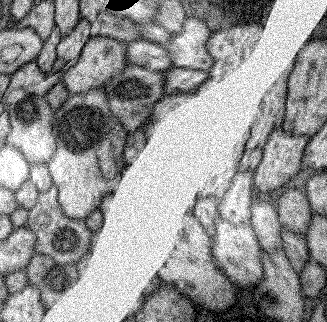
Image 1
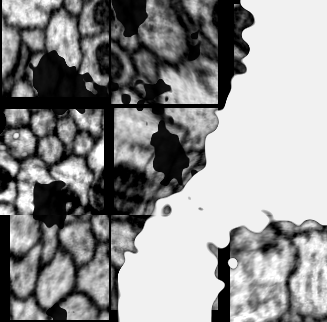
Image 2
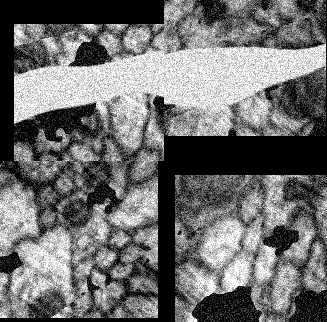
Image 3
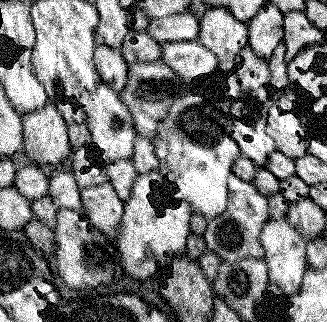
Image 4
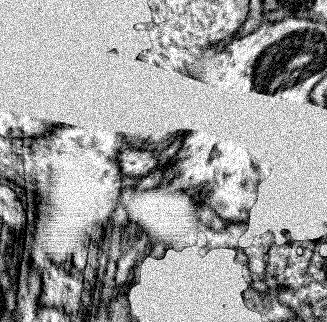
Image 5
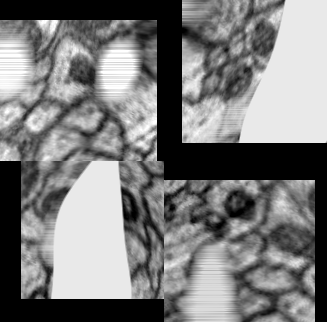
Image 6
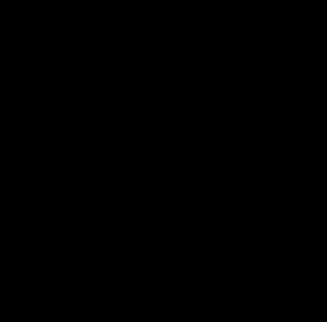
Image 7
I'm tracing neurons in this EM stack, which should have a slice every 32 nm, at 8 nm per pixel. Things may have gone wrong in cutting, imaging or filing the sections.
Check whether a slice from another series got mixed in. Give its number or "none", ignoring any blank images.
5

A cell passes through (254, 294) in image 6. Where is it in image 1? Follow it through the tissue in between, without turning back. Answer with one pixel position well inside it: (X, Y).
(153, 34)

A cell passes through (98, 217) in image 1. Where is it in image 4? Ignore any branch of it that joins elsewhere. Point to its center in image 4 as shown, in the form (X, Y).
(199, 224)

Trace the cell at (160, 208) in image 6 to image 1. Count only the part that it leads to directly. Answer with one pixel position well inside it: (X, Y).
(25, 78)

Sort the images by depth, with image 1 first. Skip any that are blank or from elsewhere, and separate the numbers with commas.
1, 2, 4, 3, 6

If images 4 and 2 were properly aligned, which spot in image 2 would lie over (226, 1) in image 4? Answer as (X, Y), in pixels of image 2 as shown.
(94, 313)

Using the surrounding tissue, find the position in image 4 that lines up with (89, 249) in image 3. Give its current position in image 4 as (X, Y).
(247, 192)

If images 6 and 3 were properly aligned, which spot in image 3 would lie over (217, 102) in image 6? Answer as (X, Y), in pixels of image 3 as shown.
(61, 232)

